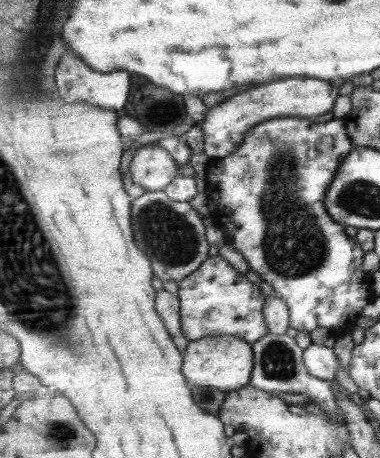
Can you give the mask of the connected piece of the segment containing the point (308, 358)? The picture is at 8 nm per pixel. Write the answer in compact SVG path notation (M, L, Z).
M312 343L305 350L305 362L316 377L334 383L341 359L333 347Z

